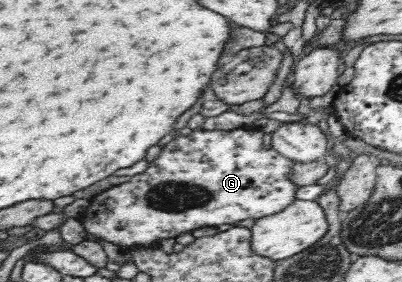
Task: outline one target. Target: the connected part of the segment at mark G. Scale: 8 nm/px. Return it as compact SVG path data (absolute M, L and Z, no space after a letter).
M254 126L229 131L193 129L187 136L177 136L162 147L159 156L148 167L128 182L99 192L78 219L86 231L86 239L109 241L127 250L131 247L155 248L161 239L176 238L197 227L216 227L223 223L234 224L243 219L259 219L283 211L295 200L298 185L288 178L291 161L277 153L272 146L263 146L261 130Z

